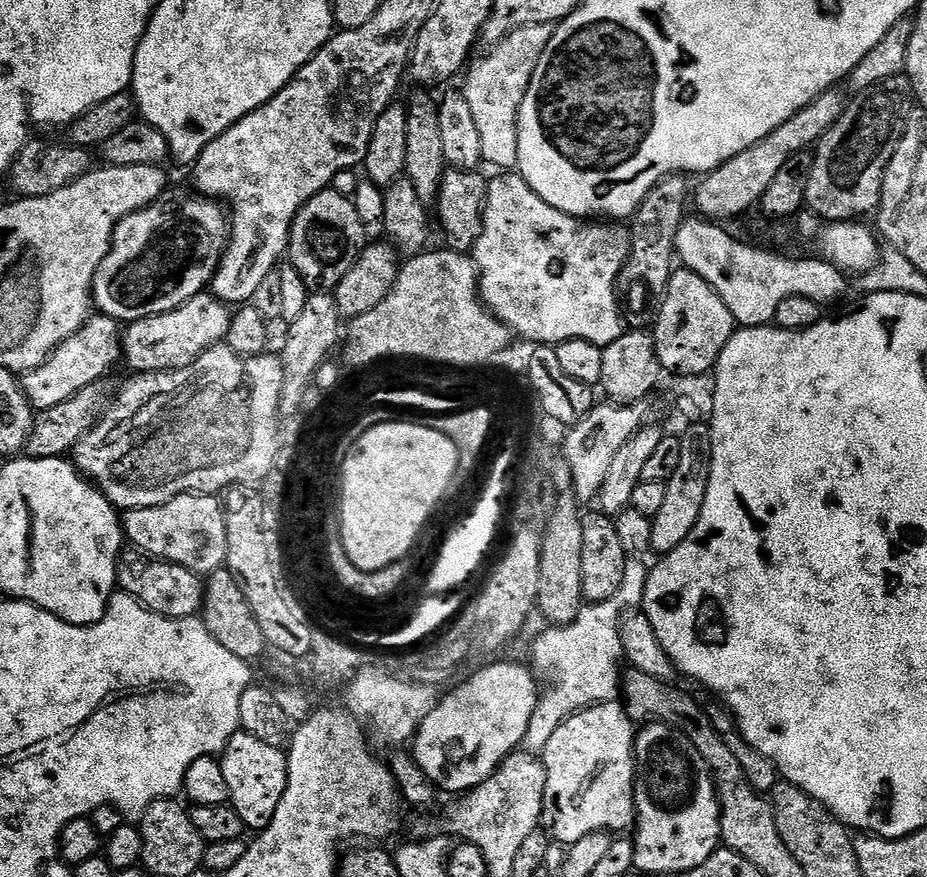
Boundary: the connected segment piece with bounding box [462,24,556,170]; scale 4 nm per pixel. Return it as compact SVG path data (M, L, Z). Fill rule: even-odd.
M555 24L522 26L511 32L505 40L491 45L481 60L471 61L463 77L462 91L474 114L478 134L481 135L485 165L492 165L496 170L512 170L518 166L517 123L522 102L534 78L534 70L538 70L538 62L542 62L542 54L546 46L550 46L550 38L555 29Z

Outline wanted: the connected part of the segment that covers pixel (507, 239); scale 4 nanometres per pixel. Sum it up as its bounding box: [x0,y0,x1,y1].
[470,174,632,348]

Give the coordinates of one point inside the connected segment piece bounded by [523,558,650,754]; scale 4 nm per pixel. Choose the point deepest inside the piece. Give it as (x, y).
(580, 661)

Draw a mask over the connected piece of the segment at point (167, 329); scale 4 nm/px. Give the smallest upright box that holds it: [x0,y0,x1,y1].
[122,290,233,374]

